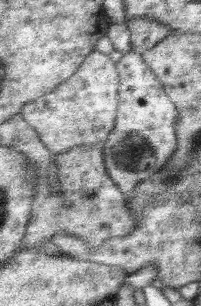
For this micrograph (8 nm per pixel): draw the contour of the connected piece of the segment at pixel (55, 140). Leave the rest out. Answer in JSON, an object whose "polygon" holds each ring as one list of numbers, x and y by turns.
{"polygon":[[95,51,83,66,61,87,26,104,23,115,39,131,51,152,61,154,83,145,93,146,107,141,117,127,122,77,118,63,109,54]]}

